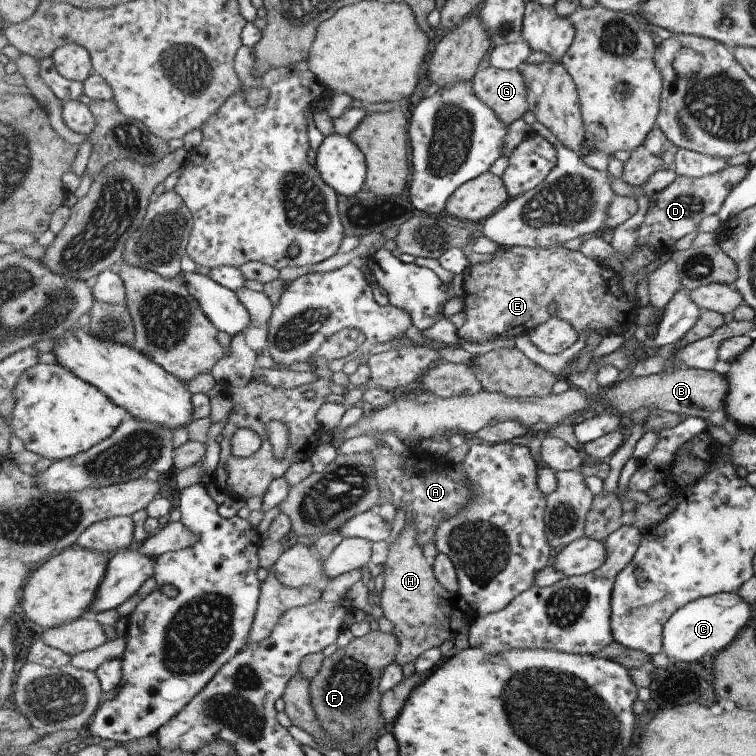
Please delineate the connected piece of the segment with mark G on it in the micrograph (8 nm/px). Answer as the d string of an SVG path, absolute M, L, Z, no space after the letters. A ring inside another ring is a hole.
M490 66L479 71L472 80L472 84L476 95L499 114L505 125L511 126L515 120L523 118L525 112L531 110L531 104L528 101L528 84L520 70L508 71Z

